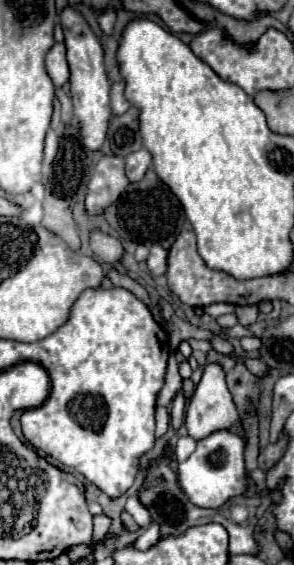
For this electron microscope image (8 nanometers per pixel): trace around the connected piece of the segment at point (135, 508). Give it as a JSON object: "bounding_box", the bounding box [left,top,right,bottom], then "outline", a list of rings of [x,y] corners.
{"bounding_box":[126,496,150,528],"outline":[[[130,496],[130,498],[128,498],[128,502],[126,502],[126,510],[134,516],[134,520],[136,520],[142,528],[146,528],[146,526],[150,524],[148,510],[138,502],[138,498],[136,498],[136,496]]]}

